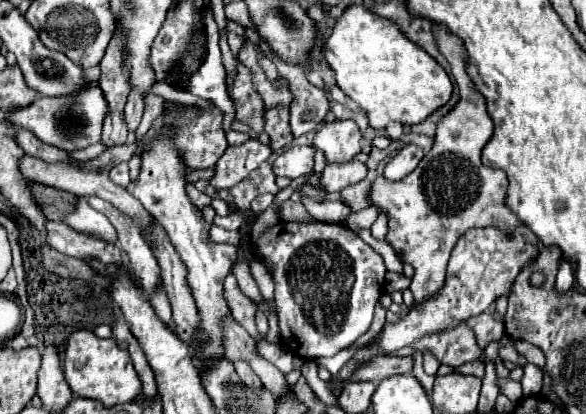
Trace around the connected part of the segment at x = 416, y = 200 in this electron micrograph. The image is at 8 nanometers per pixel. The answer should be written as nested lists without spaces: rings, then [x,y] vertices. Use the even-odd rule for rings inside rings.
[[[434,25],[432,31],[440,51],[452,67],[460,99],[444,117],[440,117],[434,145],[420,165],[398,183],[390,183],[382,175],[376,177],[368,193],[368,199],[388,213],[386,243],[398,253],[402,263],[414,267],[414,279],[410,283],[414,303],[426,303],[430,295],[438,295],[442,283],[446,283],[446,263],[462,233],[474,227],[498,225],[506,235],[512,235],[514,229],[522,225],[522,221],[506,207],[506,173],[484,167],[480,161],[480,151],[492,137],[494,123],[486,111],[484,97],[476,91],[464,69],[466,51],[462,41],[450,35],[444,25]]]

